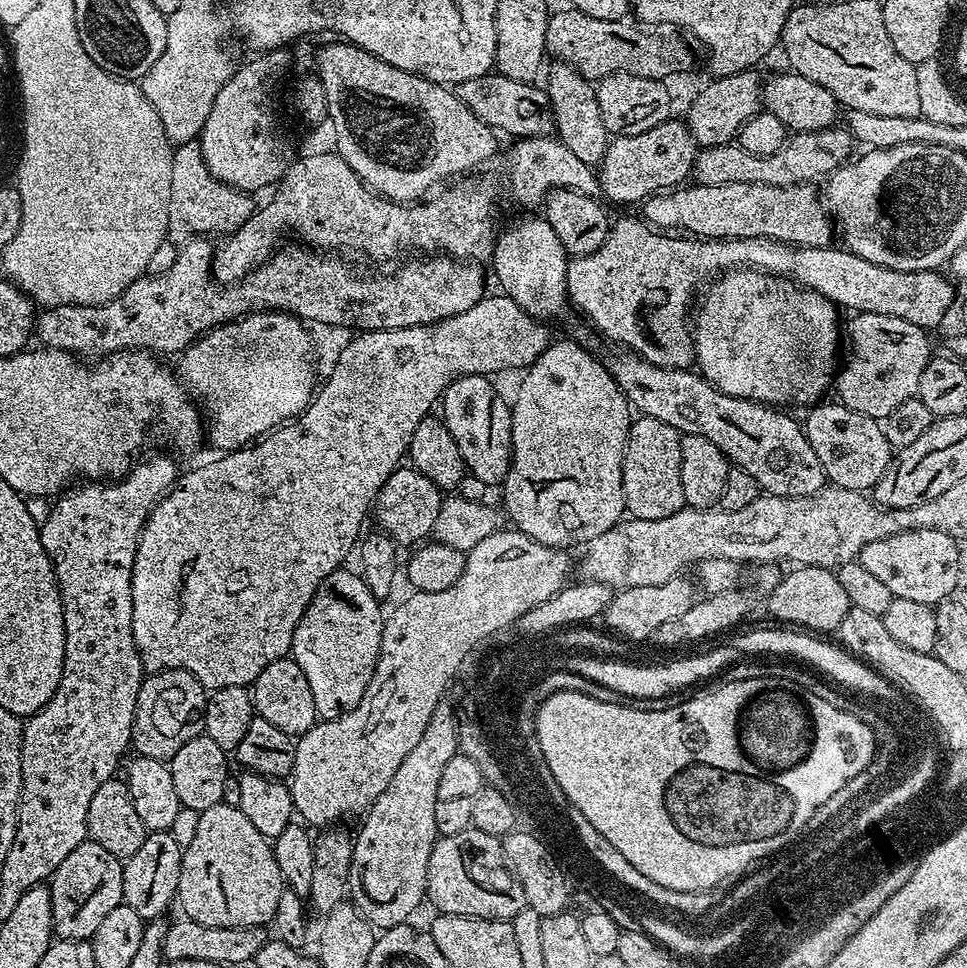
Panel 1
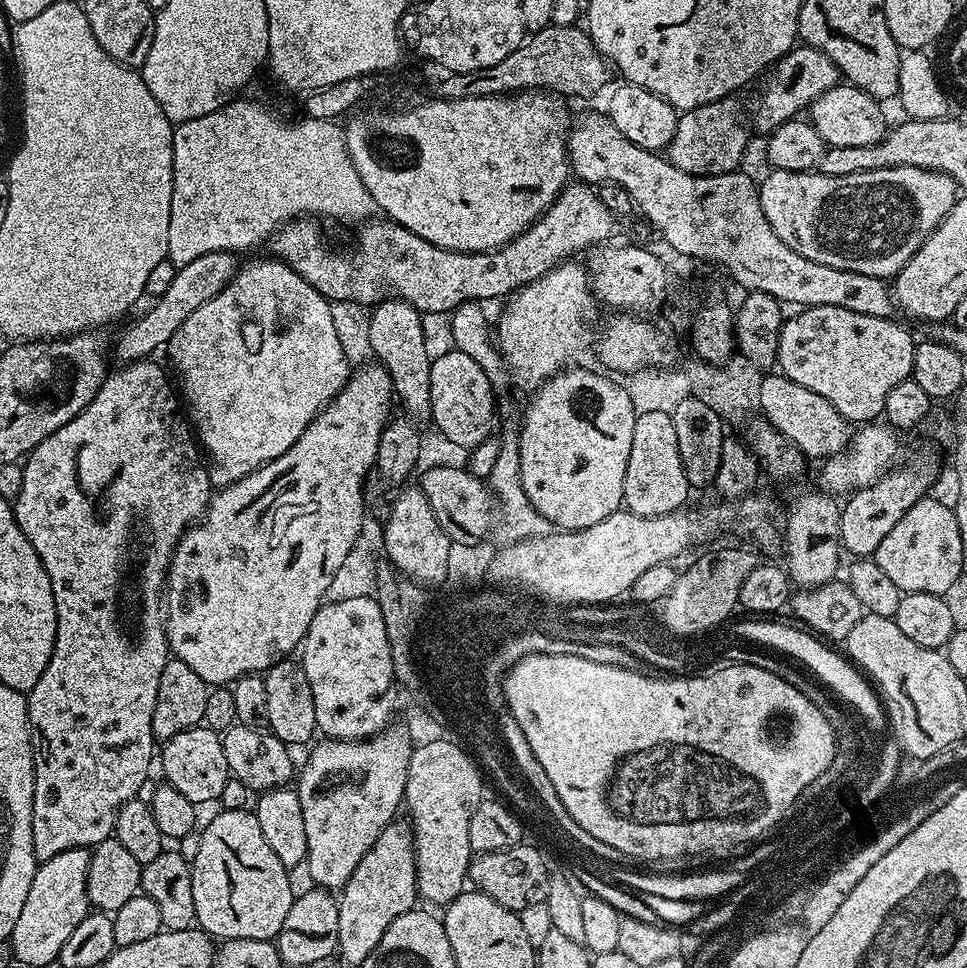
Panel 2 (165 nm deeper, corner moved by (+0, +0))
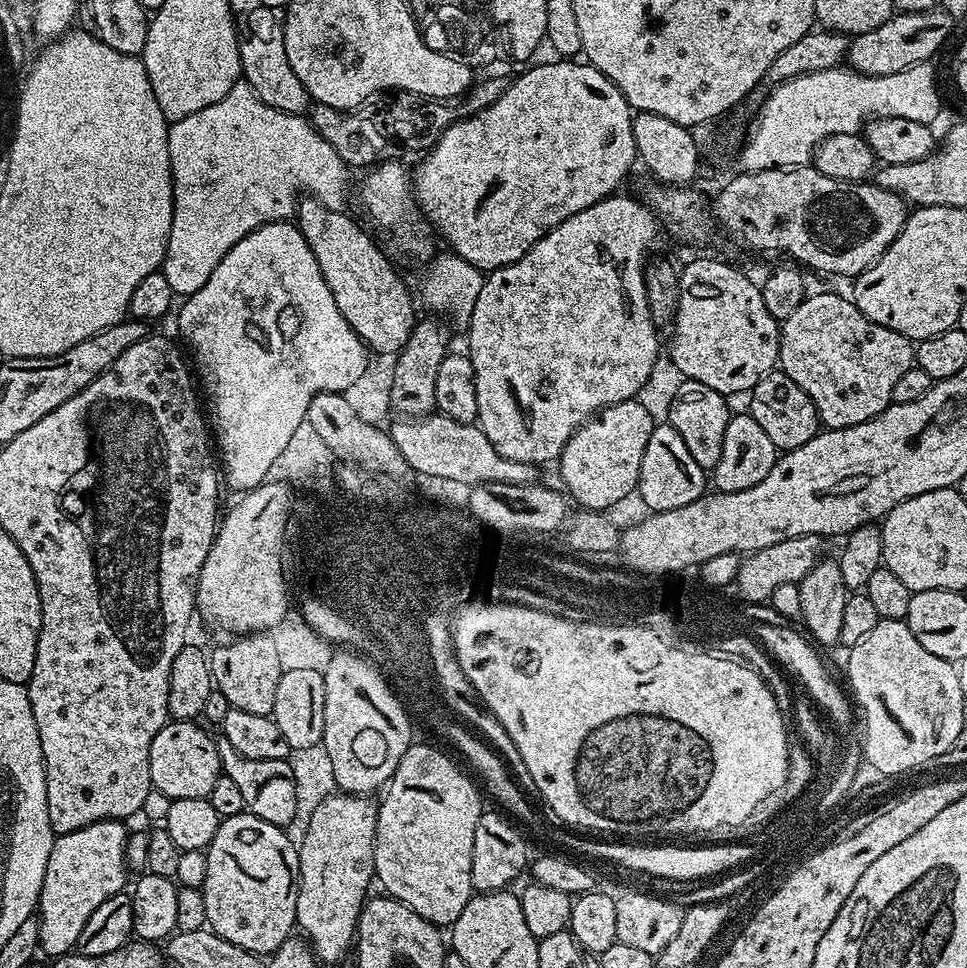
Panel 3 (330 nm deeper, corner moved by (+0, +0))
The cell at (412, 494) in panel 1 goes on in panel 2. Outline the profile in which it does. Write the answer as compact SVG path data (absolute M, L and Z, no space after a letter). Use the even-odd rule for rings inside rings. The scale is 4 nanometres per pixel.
M440 464L437 468L426 469L418 486L426 494L430 510L434 510L434 518L438 518L438 526L446 530L452 542L479 544L488 536L492 528L494 497L481 477L470 474L464 466L451 468L448 464Z

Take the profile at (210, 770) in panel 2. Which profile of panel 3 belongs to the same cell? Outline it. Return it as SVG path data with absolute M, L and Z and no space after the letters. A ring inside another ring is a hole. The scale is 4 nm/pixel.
M172 720L154 734L150 742L150 778L153 789L157 793L168 796L169 801L181 800L182 798L206 798L210 790L214 790L214 782L218 782L221 776L220 759L216 749L216 740L207 732L207 727L199 728L199 723L190 720Z

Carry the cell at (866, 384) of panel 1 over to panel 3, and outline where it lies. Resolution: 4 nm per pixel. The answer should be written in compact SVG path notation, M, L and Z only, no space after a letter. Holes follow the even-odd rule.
M820 292L817 296L812 294L805 295L804 301L798 306L798 310L794 310L794 314L790 314L779 325L780 327L780 358L778 363L779 371L785 372L793 382L802 390L806 390L806 394L814 402L816 412L820 416L821 425L825 429L829 428L845 428L846 426L858 426L858 422L866 422L870 418L877 416L880 411L887 408L892 403L892 395L894 394L894 386L898 382L898 378L902 378L902 374L906 374L906 370L910 370L914 366L914 344L913 341L907 340L902 334L898 334L894 330L890 330L886 326L882 326L878 322L874 322L870 318L866 318L862 314L862 310L858 310L856 305L852 303L847 295L839 296L836 292Z

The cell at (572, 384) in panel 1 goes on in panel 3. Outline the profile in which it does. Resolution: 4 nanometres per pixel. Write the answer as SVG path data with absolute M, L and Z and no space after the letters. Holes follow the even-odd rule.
M637 399L618 402L597 412L574 433L559 454L560 476L567 495L575 503L577 500L581 509L593 512L612 510L608 508L622 503L631 492L633 495L640 482L642 454L653 427L654 421Z

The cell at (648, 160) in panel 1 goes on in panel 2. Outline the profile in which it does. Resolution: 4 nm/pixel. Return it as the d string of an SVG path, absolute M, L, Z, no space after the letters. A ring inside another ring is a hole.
M731 96L679 113L676 133L666 149L668 161L686 174L698 176L717 176L735 171L741 165L739 163L748 144L748 128L745 119L744 122L742 120L742 108L736 99Z

